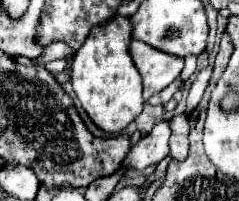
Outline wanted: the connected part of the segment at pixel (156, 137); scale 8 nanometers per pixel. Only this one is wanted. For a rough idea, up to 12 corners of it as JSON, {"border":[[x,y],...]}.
{"border":[[160,120],[132,148],[124,164],[138,170],[158,164],[168,154],[172,134]]}

